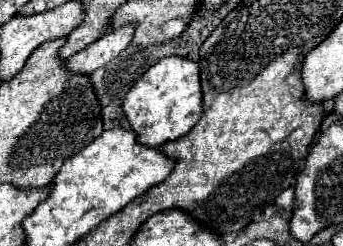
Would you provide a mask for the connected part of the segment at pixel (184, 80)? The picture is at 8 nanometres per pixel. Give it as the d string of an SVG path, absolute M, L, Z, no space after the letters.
M167 57L151 67L127 93L123 103L131 129L137 133L139 143L147 147L161 147L167 141L179 139L203 115L203 93L199 79L199 65L185 57Z

